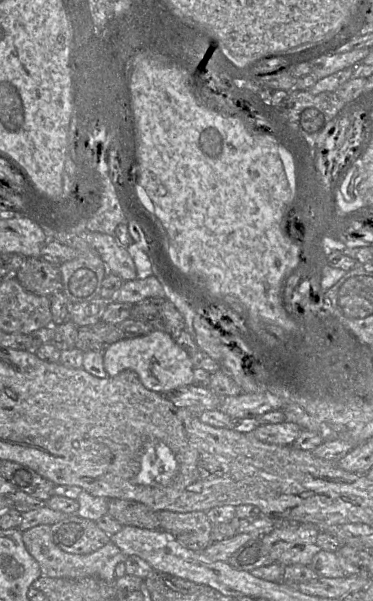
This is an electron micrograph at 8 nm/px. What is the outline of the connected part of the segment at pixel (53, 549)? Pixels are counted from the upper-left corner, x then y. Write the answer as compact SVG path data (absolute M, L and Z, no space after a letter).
M40 524L22 533L22 539L28 552L39 564L41 575L52 578L77 579L88 576L99 577L114 583L115 567L125 560L124 553L112 542L89 554L72 554L60 549L53 541L51 525Z

